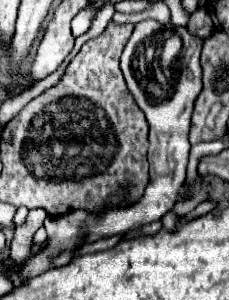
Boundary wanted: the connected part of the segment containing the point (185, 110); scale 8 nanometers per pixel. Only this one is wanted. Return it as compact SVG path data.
M144 20L134 26L134 32L122 52L120 68L126 78L128 90L134 94L136 104L142 112L146 112L146 120L150 124L150 150L148 150L148 162L150 162L150 182L144 192L144 196L132 204L132 208L108 208L100 214L92 214L86 210L72 210L64 216L48 216L44 226L48 232L48 248L44 252L32 254L32 260L28 260L28 268L24 268L24 276L40 276L40 272L50 270L48 268L48 256L56 256L56 252L64 252L64 248L74 248L76 244L90 244L102 238L110 238L114 234L124 234L130 230L136 230L144 224L160 220L168 210L174 208L178 200L178 190L182 188L186 180L186 164L188 164L188 128L190 128L190 116L194 110L194 100L202 90L202 68L200 68L200 52L204 38L188 32L188 28L180 28L182 36L182 52L172 62L172 74L164 76L160 72L158 60L160 60L160 34L162 24L156 20Z

